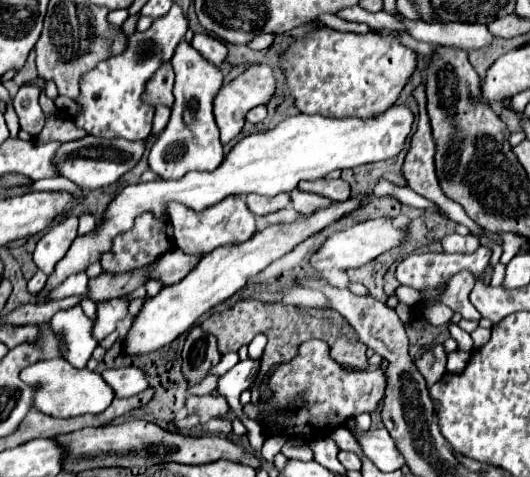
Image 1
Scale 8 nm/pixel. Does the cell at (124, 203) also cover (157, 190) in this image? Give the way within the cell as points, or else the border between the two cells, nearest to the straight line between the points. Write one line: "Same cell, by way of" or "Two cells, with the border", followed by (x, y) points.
Same cell, by way of (140, 198)

